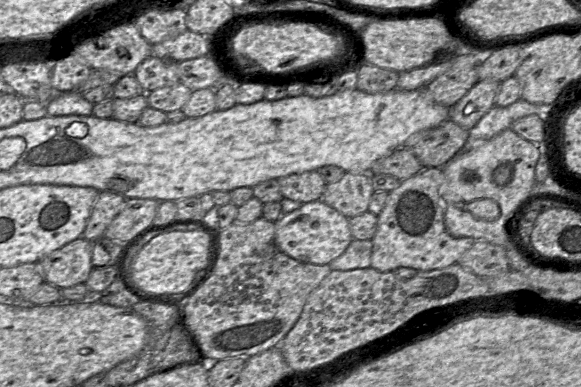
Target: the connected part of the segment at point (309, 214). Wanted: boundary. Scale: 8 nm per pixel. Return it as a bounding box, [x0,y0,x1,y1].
[275,200,352,265]

